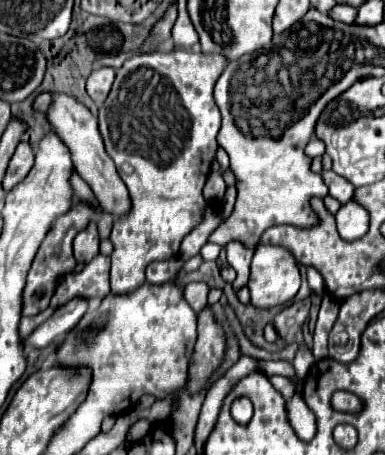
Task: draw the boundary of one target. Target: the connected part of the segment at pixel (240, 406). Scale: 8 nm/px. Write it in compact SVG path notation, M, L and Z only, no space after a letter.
M238 398L232 404L232 418L238 424L248 424L248 420L252 418L252 402L248 398Z

